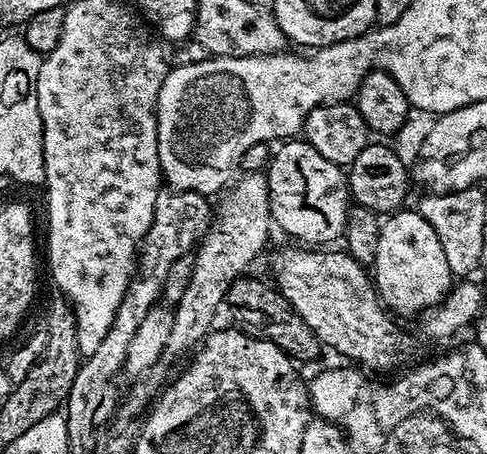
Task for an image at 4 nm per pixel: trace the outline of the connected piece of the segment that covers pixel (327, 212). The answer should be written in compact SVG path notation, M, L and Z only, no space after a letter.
M288 140L271 155L266 173L272 221L281 226L300 244L332 244L344 233L348 222L350 195L345 171L338 164L330 164L309 142Z

